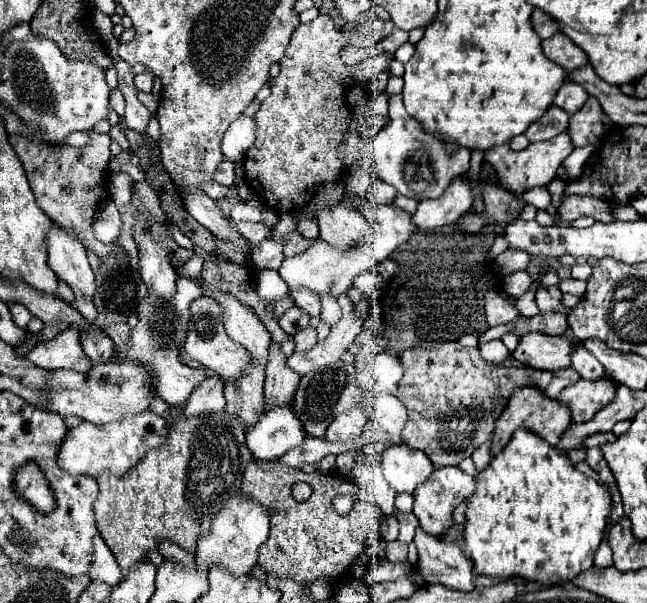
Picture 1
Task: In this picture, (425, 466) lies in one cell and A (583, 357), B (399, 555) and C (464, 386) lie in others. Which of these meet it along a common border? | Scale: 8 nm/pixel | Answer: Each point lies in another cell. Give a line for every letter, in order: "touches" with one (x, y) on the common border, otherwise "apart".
A: apart
B: apart
C: touches (422, 452)

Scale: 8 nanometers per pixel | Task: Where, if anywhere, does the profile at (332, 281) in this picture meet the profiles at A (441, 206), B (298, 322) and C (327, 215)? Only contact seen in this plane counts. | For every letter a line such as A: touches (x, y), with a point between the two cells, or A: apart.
A: touches (412, 222)
B: apart
C: touches (338, 247)

